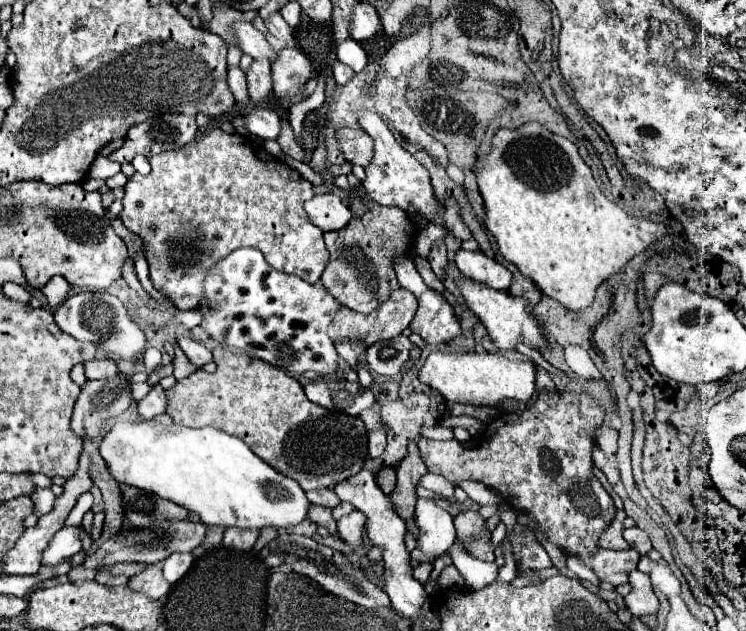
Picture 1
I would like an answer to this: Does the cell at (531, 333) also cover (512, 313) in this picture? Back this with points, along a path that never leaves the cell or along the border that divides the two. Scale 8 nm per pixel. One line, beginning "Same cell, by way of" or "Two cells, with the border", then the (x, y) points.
Same cell, by way of (527, 324)

